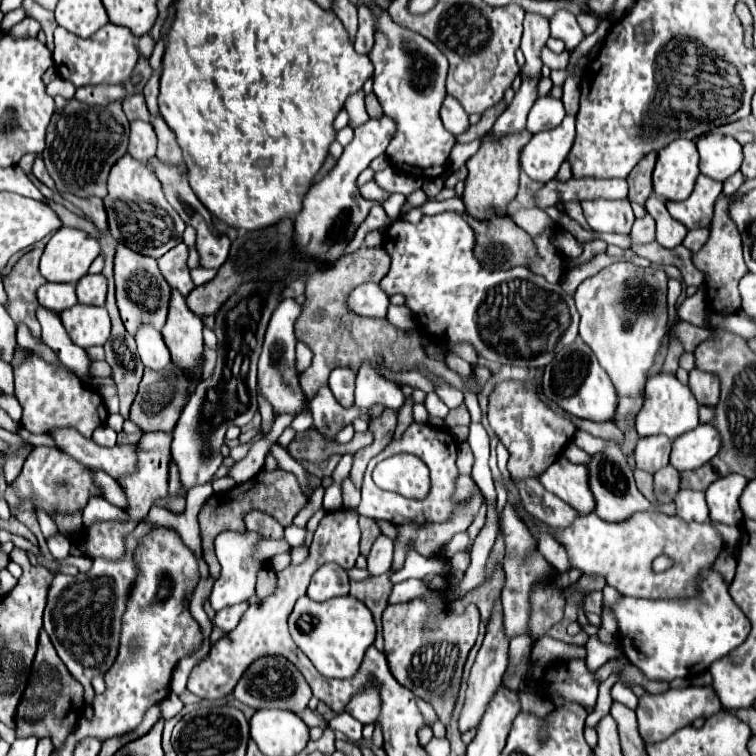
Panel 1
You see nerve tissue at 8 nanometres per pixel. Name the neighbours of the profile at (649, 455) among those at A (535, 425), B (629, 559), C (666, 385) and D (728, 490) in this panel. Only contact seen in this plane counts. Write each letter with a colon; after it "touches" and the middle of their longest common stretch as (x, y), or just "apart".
A: apart
B: apart
C: touches (657, 434)
D: apart

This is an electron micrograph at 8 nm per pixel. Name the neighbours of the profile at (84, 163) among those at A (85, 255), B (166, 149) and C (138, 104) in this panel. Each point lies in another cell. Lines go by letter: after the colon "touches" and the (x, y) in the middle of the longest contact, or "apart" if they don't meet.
A: apart
B: apart
C: touches (124, 112)

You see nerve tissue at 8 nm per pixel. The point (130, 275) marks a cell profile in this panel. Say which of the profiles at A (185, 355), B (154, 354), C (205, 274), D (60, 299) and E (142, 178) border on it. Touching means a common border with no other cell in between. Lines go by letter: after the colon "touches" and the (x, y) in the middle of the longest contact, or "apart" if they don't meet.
A: touches (167, 310)
B: touches (149, 325)
C: apart
D: apart
E: touches (137, 252)

